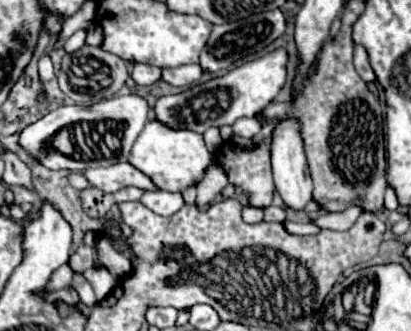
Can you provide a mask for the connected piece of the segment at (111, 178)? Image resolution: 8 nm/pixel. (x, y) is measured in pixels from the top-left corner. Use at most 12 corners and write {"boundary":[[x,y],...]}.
{"boundary":[[131,163],[85,171],[87,181],[117,193],[125,187],[157,189]]}

